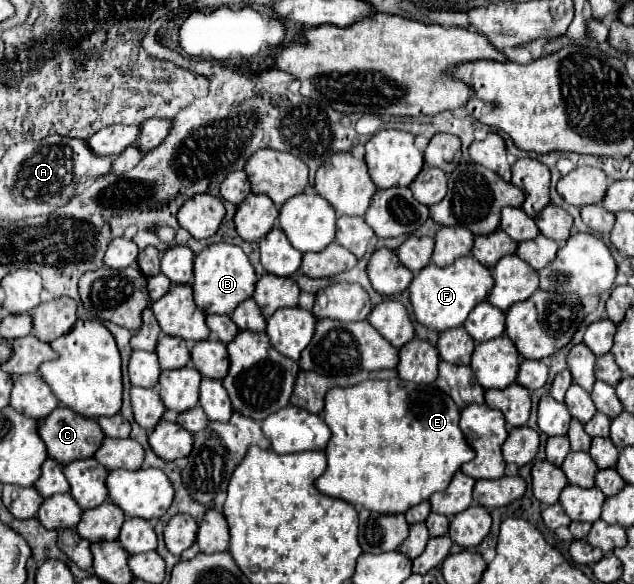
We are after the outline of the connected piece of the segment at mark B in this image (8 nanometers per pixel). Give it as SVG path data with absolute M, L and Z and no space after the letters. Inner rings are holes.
M211 244L195 258L195 276L193 276L193 298L195 304L205 314L231 314L241 302L249 300L255 290L255 270L239 246L233 244Z

